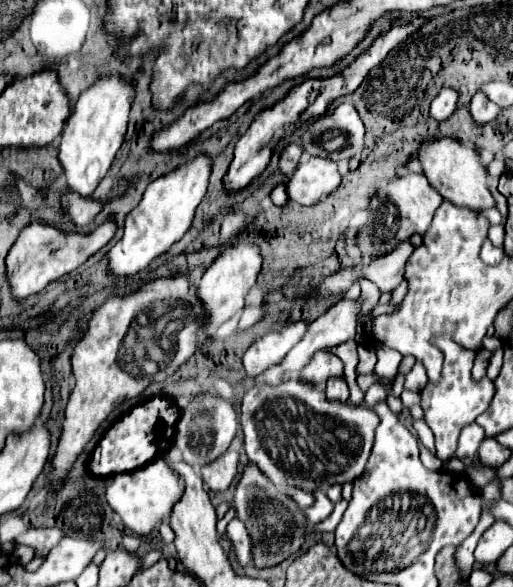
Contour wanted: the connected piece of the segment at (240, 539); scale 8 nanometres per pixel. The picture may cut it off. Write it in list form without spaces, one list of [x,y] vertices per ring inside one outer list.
[[[232,519],[226,527],[226,537],[232,541],[232,551],[236,555],[236,561],[240,567],[244,567],[246,563],[250,563],[250,537],[244,529],[244,523],[242,521],[236,521]]]

